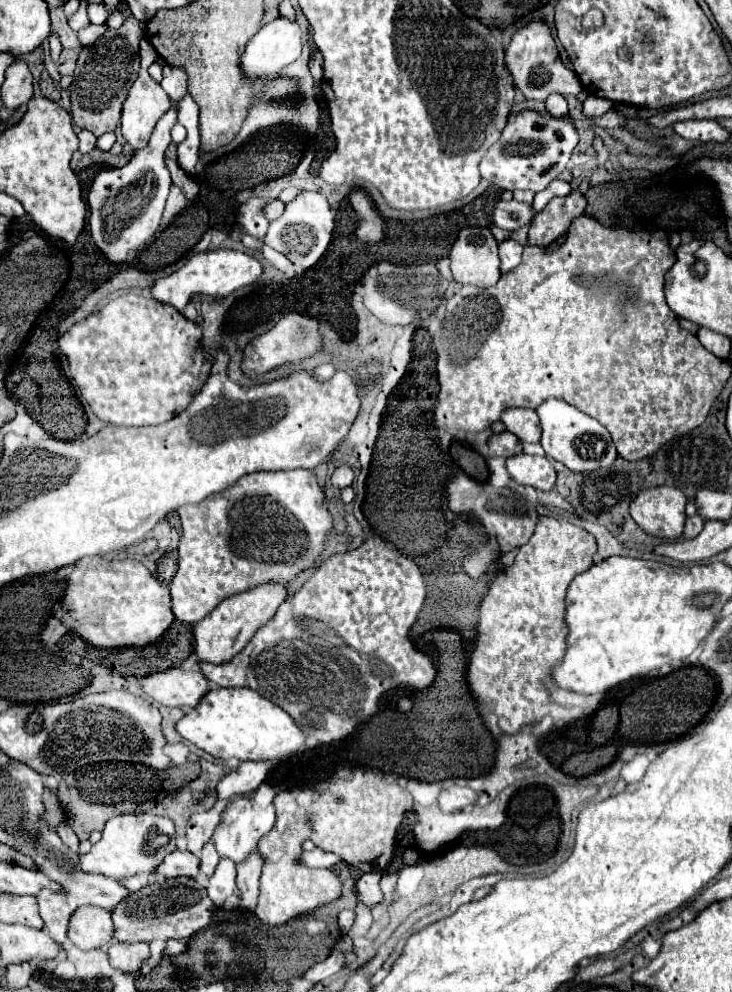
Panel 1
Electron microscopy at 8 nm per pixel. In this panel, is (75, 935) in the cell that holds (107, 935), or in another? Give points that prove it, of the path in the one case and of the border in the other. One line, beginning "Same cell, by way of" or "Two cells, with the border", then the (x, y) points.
Same cell, by way of (90, 933)

